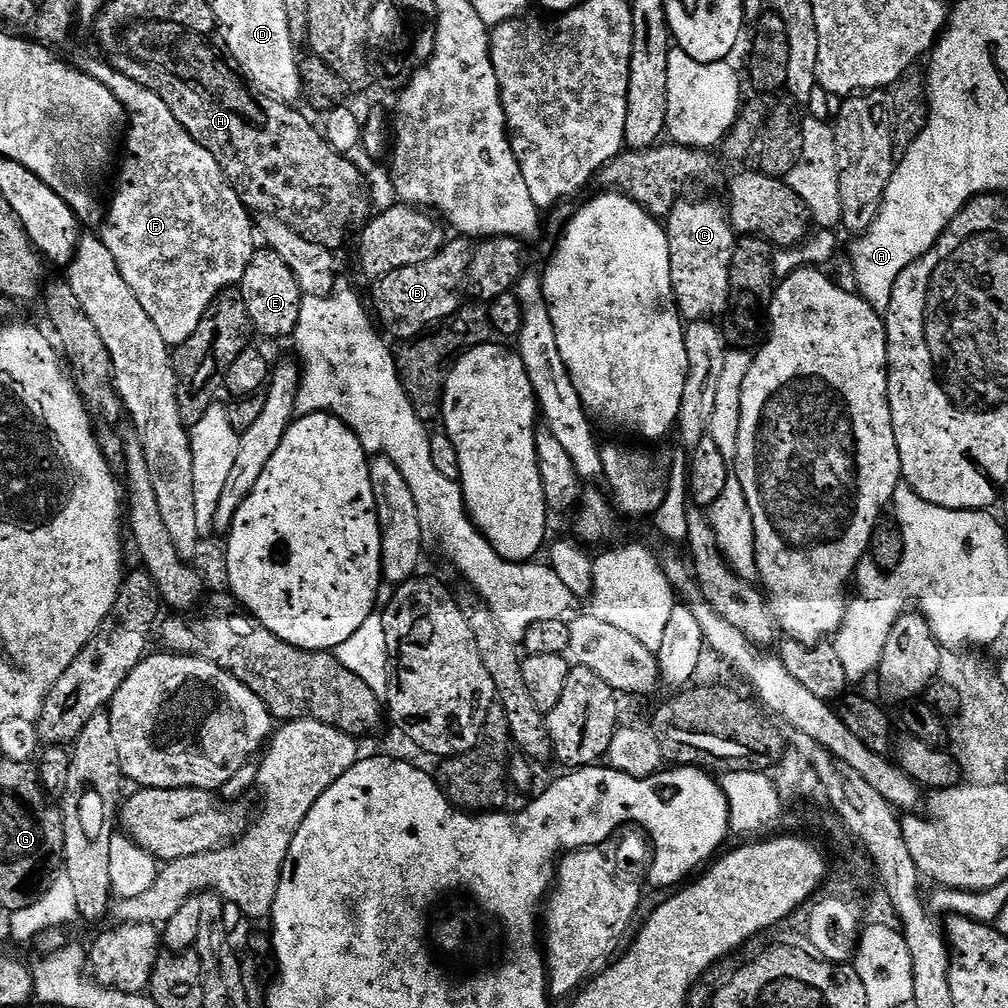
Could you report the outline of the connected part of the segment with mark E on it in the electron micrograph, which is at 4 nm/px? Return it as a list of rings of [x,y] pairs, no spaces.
[[[261,247],[250,258],[250,266],[246,266],[246,274],[242,274],[238,291],[246,302],[246,314],[250,314],[253,329],[264,336],[292,336],[298,326],[298,314],[302,293],[298,286],[298,278],[290,274],[290,266],[278,258],[274,249]]]

